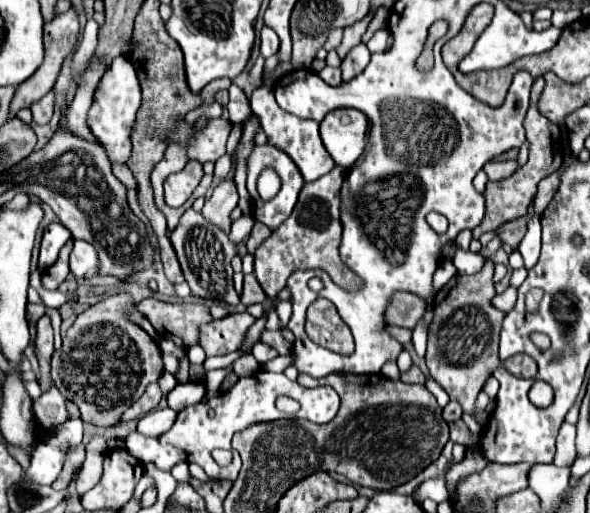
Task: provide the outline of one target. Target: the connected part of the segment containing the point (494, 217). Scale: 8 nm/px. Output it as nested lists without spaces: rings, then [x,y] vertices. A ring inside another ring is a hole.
[[[537,78],[533,82],[533,88],[531,88],[531,106],[529,106],[527,116],[523,120],[523,128],[525,128],[527,140],[531,142],[531,146],[529,146],[529,160],[527,160],[525,166],[521,166],[509,178],[499,180],[499,182],[487,182],[487,188],[483,192],[485,204],[487,204],[487,212],[485,212],[485,220],[477,228],[473,228],[473,238],[479,238],[483,232],[497,230],[501,224],[505,224],[509,220],[517,220],[517,218],[525,216],[531,200],[535,198],[539,180],[543,180],[545,176],[557,172],[557,168],[563,162],[563,146],[565,144],[560,127],[553,122],[549,122],[543,114],[537,112],[537,104],[543,91],[543,82],[545,82],[543,78]]]

